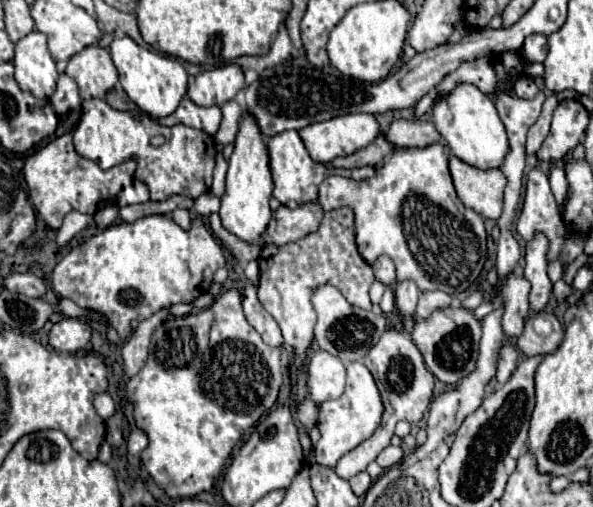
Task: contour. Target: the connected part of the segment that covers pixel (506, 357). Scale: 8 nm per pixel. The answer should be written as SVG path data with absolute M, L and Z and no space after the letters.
M504 345L502 351L500 351L500 361L498 361L498 371L496 371L496 381L498 381L500 385L504 385L504 383L510 379L510 375L514 373L516 365L518 365L518 351L516 351L516 347L512 347L512 345Z

